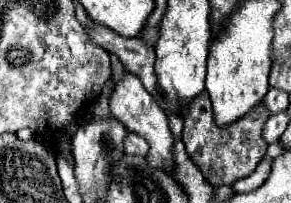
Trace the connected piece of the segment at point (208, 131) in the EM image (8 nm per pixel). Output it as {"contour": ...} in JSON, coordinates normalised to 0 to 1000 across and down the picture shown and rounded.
{"contour":[[[708,453],[674,473],[639,522],[639,552],[625,571],[632,581],[625,700],[639,709],[639,749],[646,749],[653,788],[687,828],[708,897],[722,897],[729,916],[749,916],[749,906],[763,906],[763,887],[825,887],[825,877],[838,877],[838,847],[880,837],[880,818],[893,808],[893,788],[907,778],[914,729],[921,729],[921,709],[900,680],[900,631],[907,631],[907,601],[921,591],[921,571],[928,571],[921,542],[907,542],[907,522],[887,512],[845,571],[811,591],[811,611],[756,631],[756,621],[742,621],[735,581],[729,581],[729,522],[722,522],[722,483]]]}

